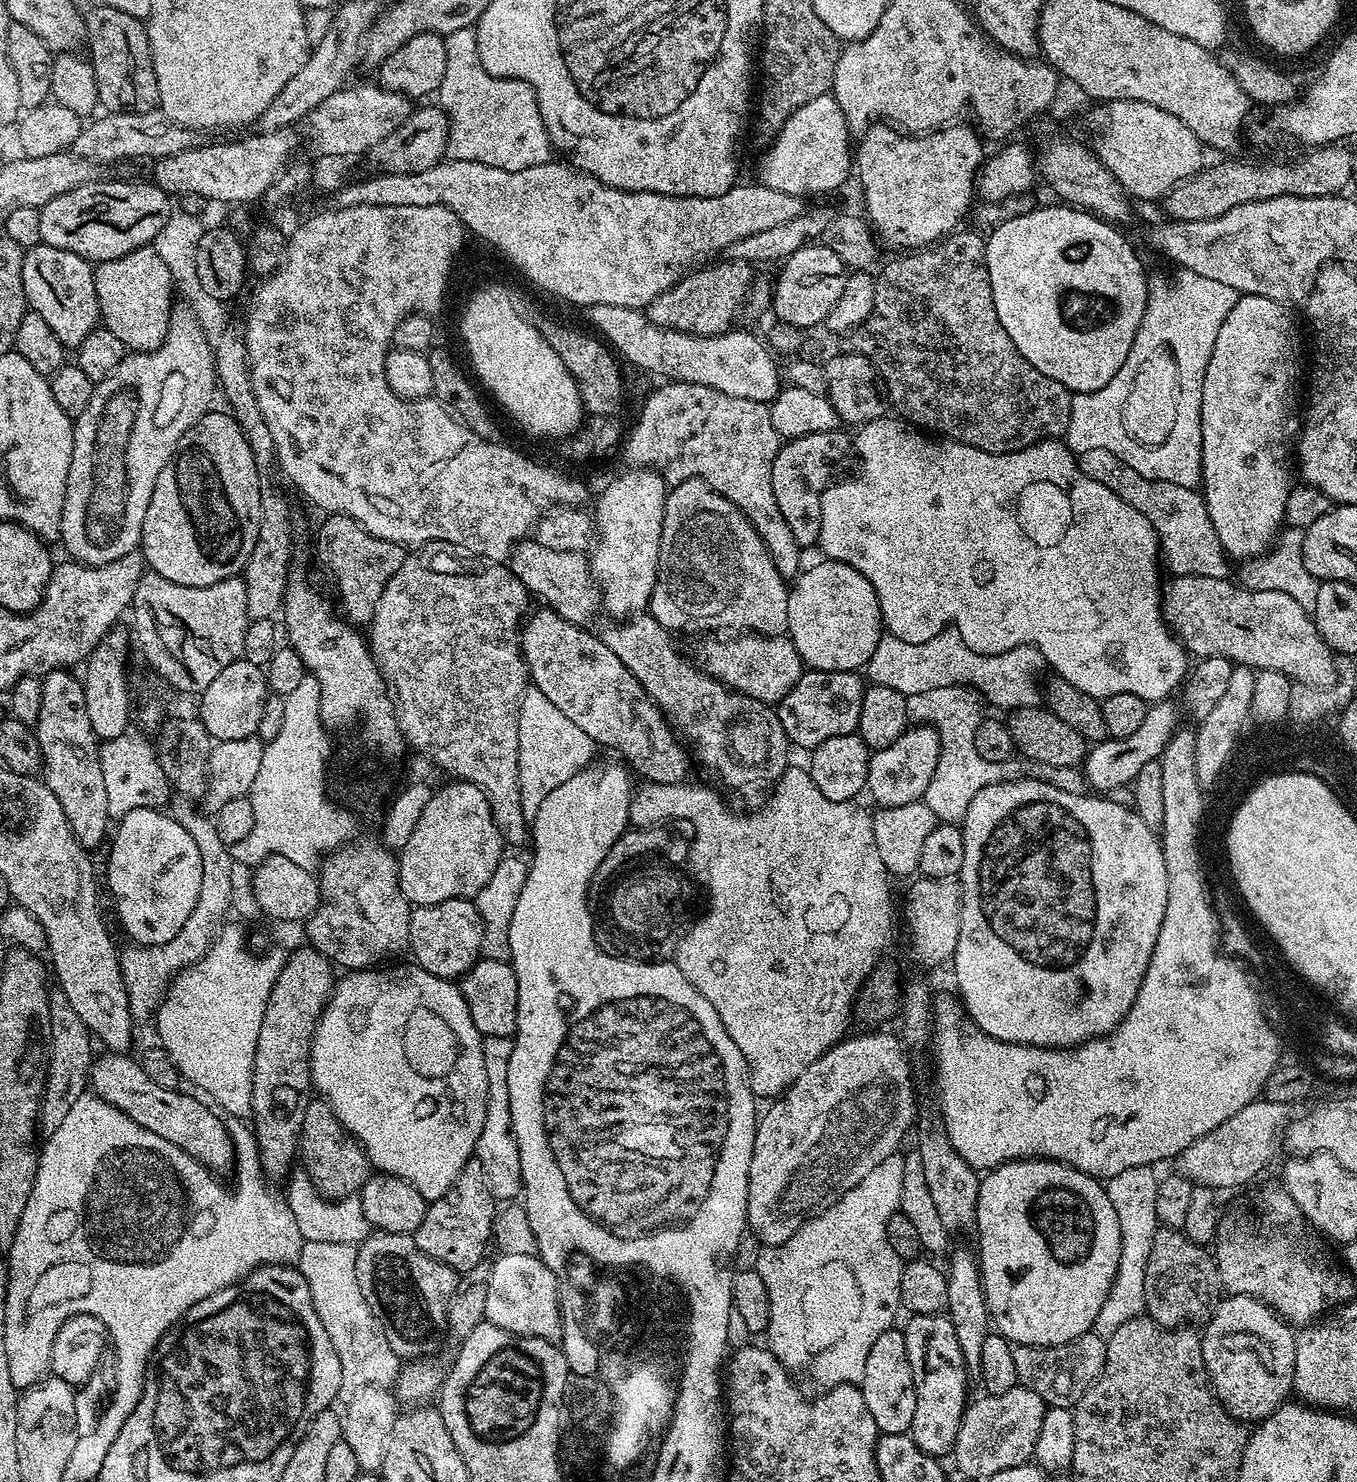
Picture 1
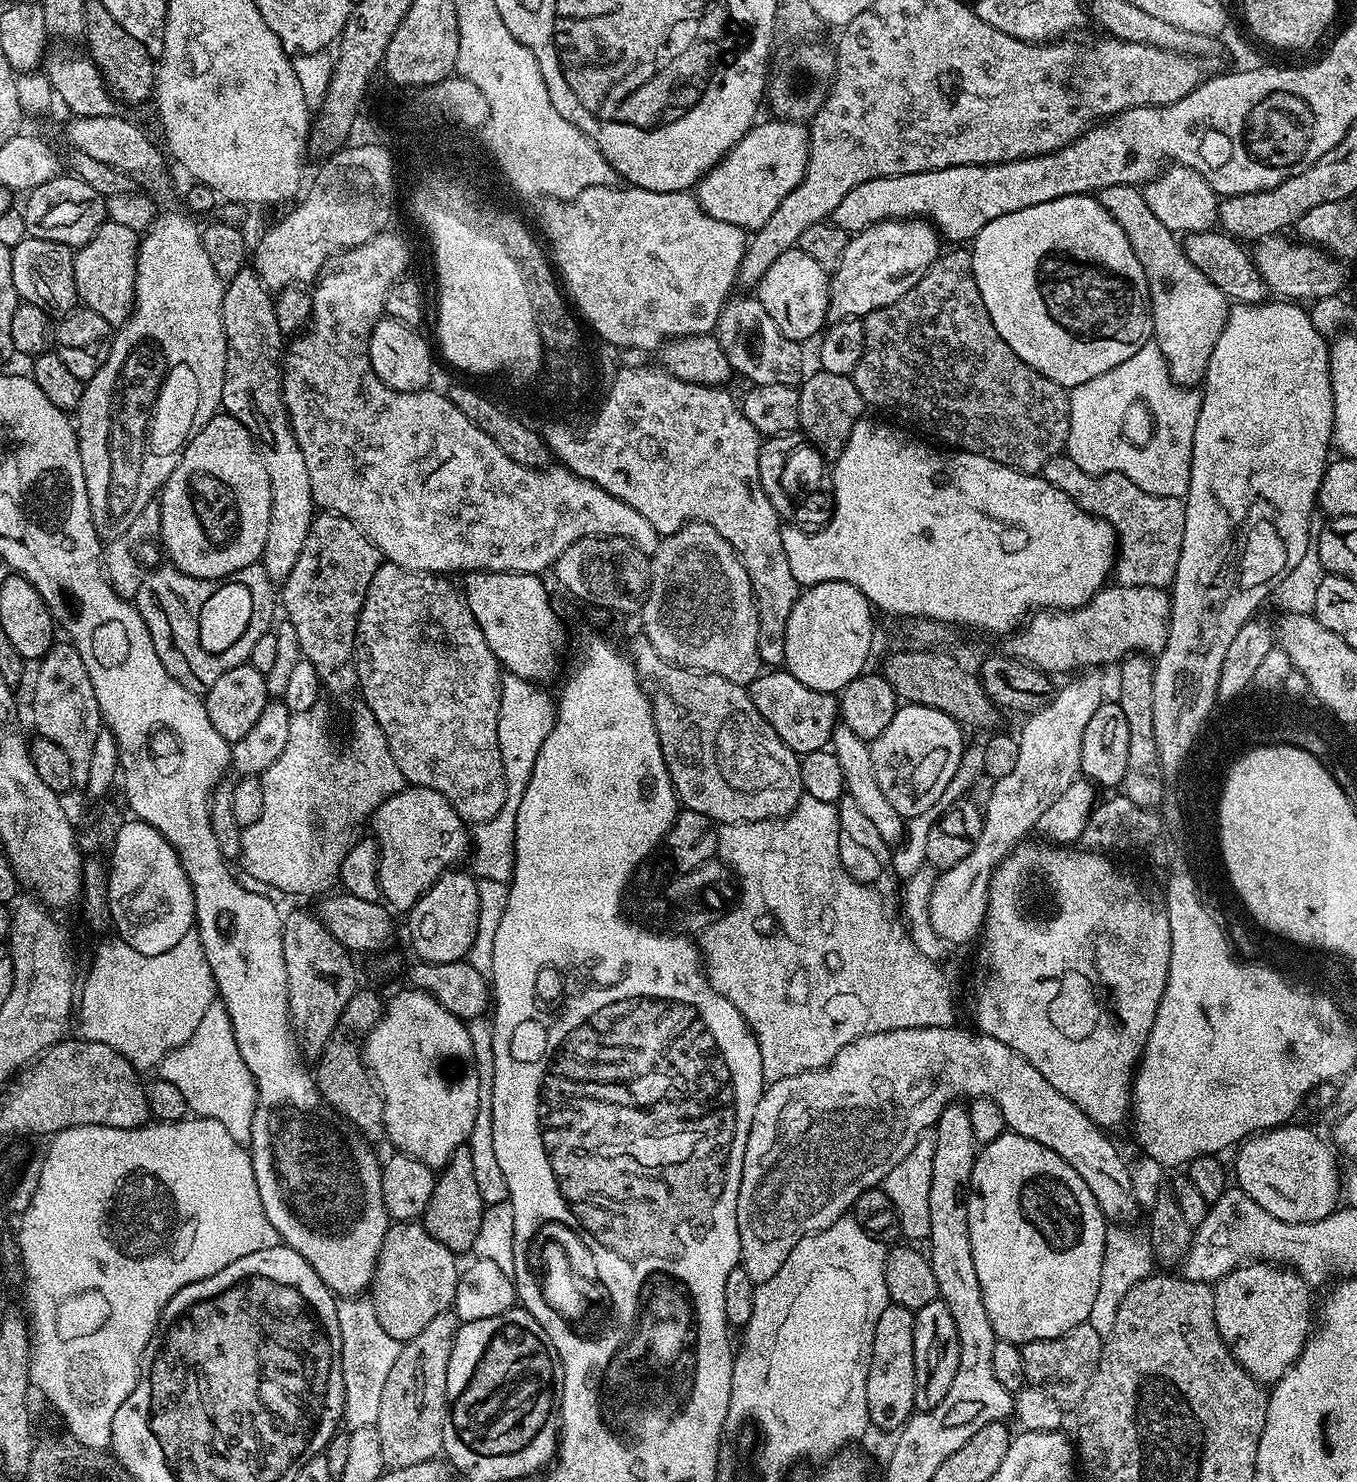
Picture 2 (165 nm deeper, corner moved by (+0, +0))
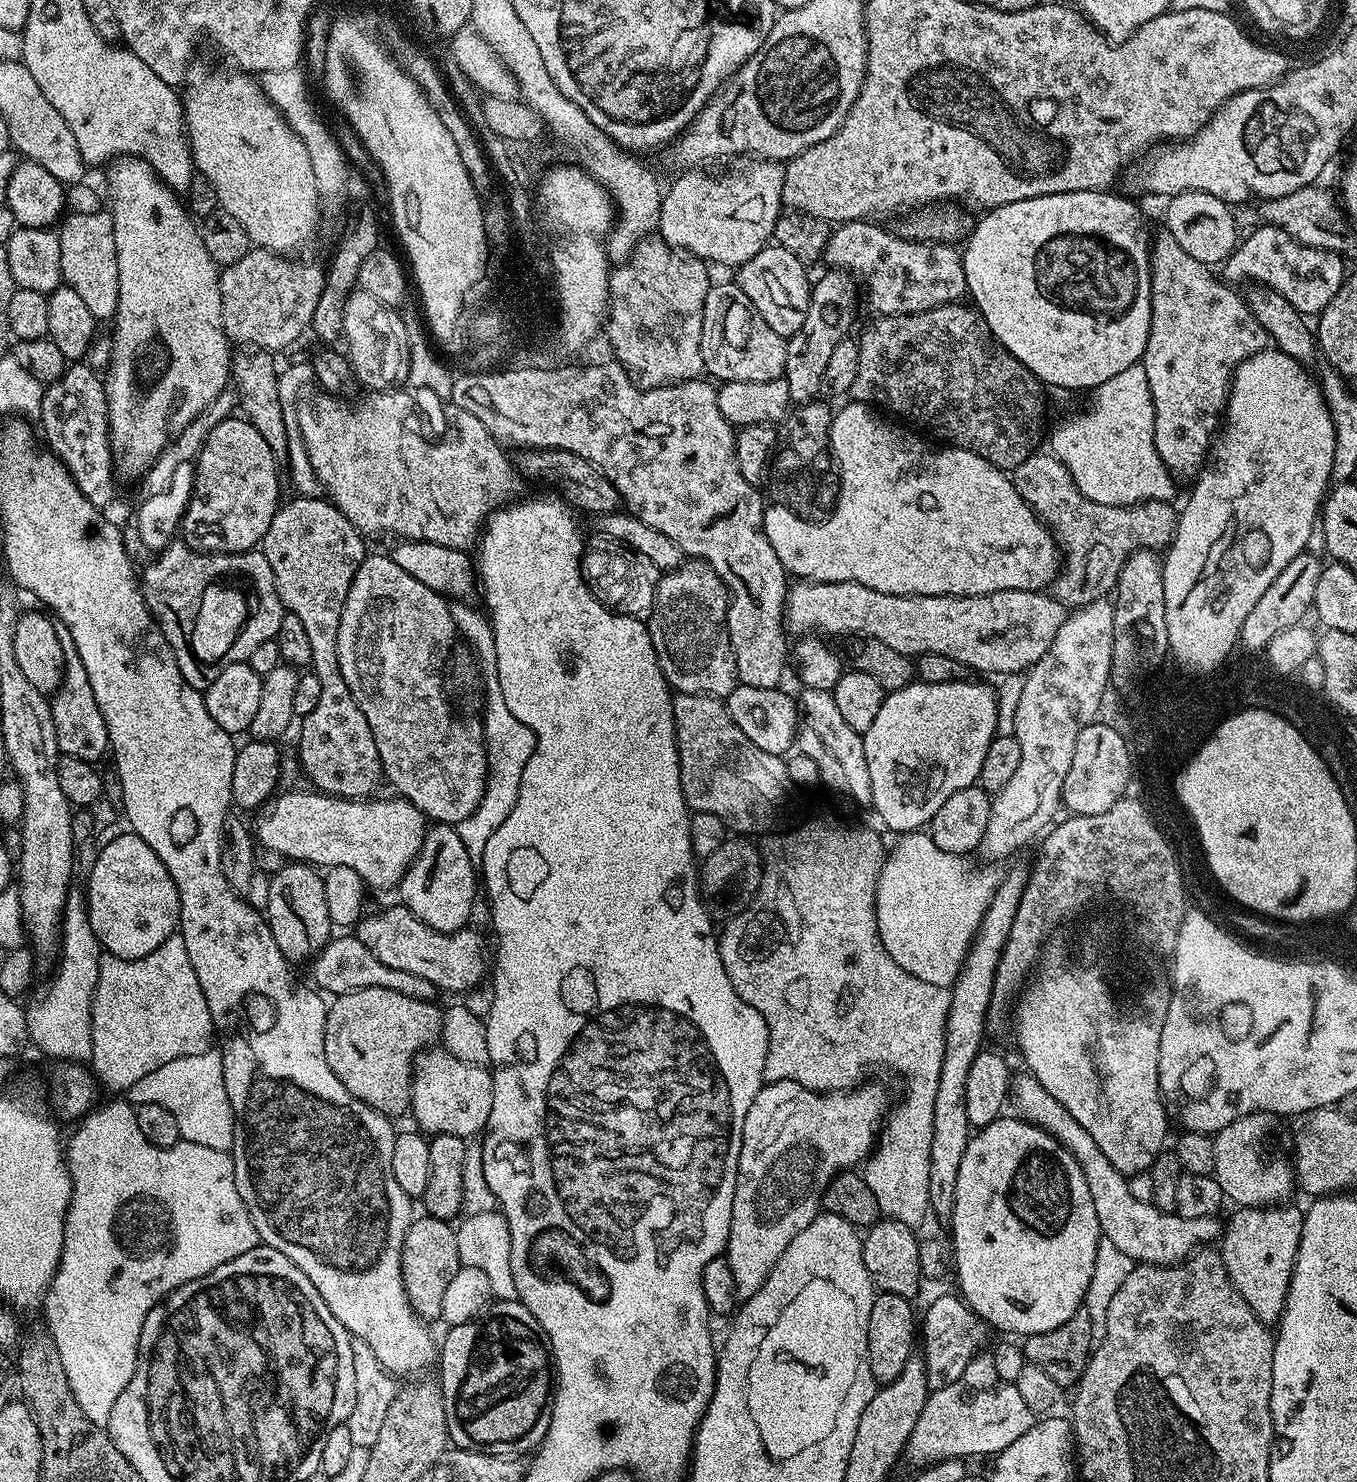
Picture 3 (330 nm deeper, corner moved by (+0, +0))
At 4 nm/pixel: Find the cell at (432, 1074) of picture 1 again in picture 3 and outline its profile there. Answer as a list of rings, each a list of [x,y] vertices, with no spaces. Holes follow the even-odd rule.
[[[436,1046],[433,1052],[428,1051],[421,1051],[415,1057],[416,1077],[413,1075],[410,1080],[410,1116],[416,1119],[415,1127],[427,1130],[432,1136],[454,1134],[471,1138],[476,1128],[483,1129],[490,1118],[491,1071],[473,1064],[461,1064],[458,1058],[447,1055],[440,1046]]]

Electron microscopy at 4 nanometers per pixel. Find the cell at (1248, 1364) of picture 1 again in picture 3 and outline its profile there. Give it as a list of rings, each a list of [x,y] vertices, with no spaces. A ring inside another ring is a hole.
[[[1261,1206],[1236,1210],[1232,1221],[1229,1224],[1227,1221],[1226,1227],[1223,1229],[1222,1243],[1218,1248],[1234,1290],[1238,1290],[1242,1294],[1242,1298],[1246,1298],[1246,1306],[1250,1306],[1250,1310],[1254,1310],[1256,1317],[1269,1326],[1275,1325],[1279,1321],[1280,1315],[1284,1313],[1290,1278],[1302,1238],[1304,1212],[1301,1209],[1288,1207],[1292,1206]]]

